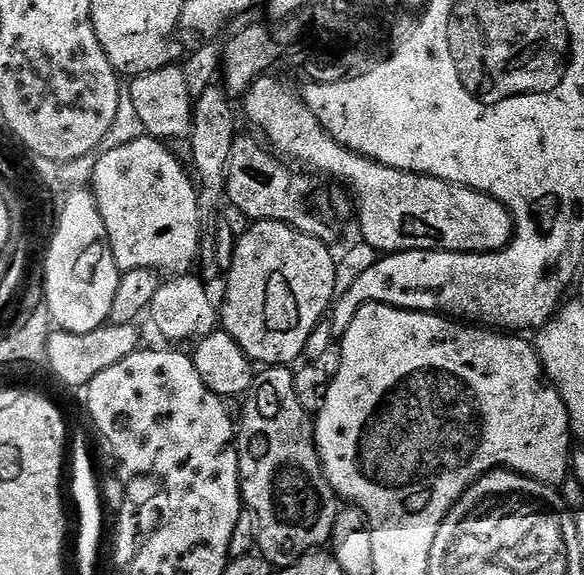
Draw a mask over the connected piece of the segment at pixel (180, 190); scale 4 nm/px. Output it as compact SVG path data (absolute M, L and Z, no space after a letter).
M146 134L97 156L91 191L122 272L147 268L158 274L185 274L201 248L203 229L195 180L168 146Z

